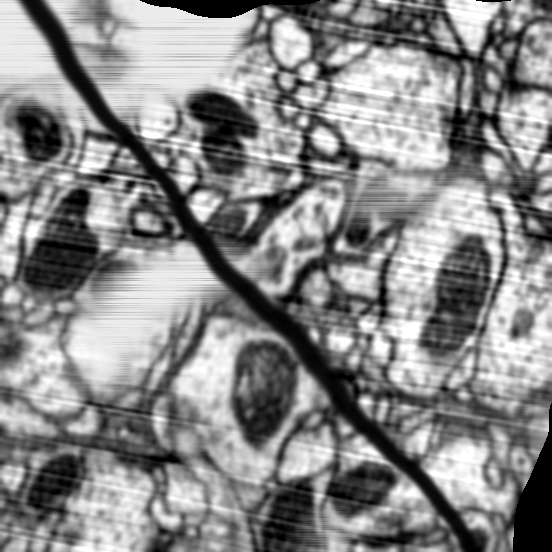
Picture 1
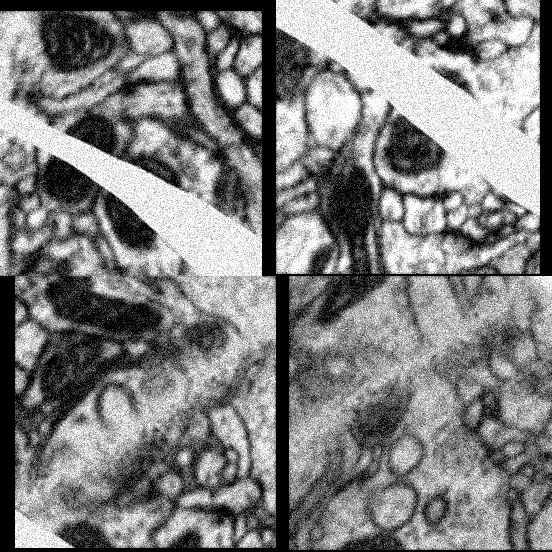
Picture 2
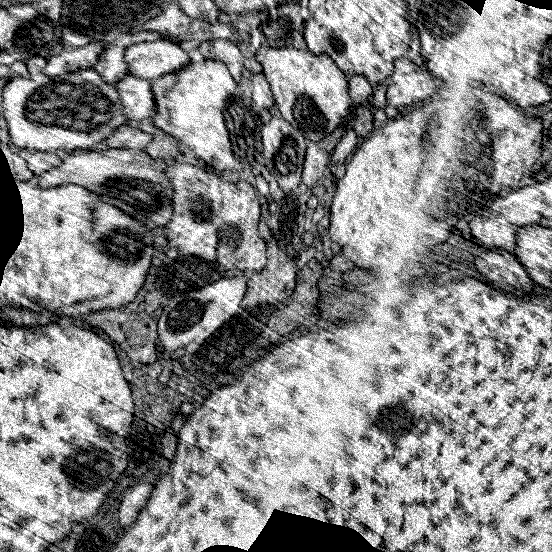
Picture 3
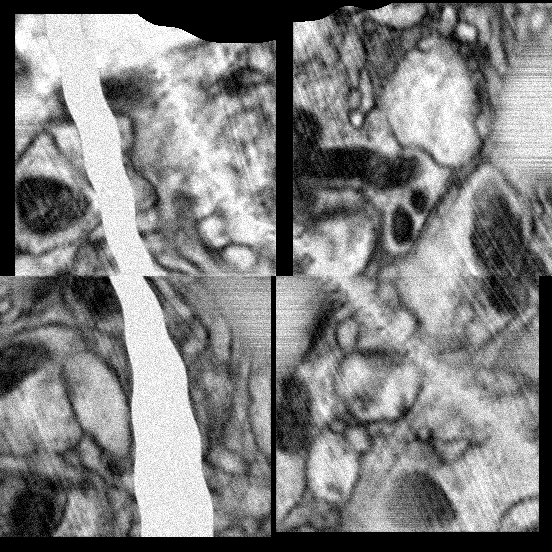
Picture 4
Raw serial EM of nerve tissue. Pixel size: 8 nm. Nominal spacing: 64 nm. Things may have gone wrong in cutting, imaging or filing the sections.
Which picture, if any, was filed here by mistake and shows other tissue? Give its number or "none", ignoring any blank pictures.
3

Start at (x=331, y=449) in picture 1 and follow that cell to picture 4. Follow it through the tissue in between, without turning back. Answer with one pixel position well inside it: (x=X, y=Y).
(x=333, y=468)

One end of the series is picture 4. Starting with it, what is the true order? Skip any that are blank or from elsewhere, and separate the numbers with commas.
4, 2, 1

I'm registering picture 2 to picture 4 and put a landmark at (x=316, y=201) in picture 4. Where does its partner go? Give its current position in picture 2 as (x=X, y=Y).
(x=106, y=351)

